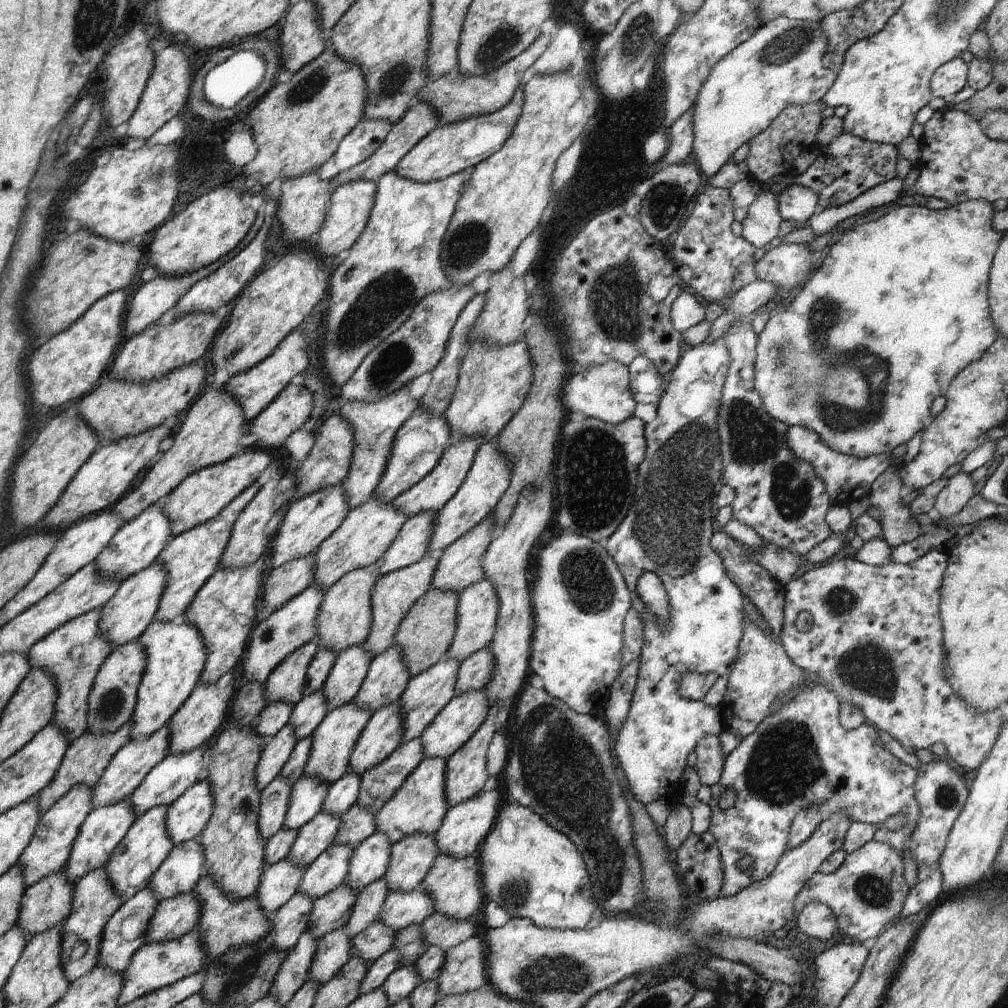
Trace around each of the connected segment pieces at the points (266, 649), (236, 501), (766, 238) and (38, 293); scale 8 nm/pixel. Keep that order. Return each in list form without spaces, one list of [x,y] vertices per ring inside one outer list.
[[[310,585],[302,594],[298,594],[286,602],[282,608],[272,612],[266,620],[252,629],[246,648],[246,656],[243,658],[244,680],[264,684],[274,668],[289,654],[316,639],[316,618],[318,618],[324,594],[325,590]]]
[[[254,482],[240,496],[233,498],[232,502],[225,506],[220,514],[216,515],[216,518],[212,518],[212,520],[208,520],[196,528],[191,528],[184,534],[173,536],[167,542],[165,549],[160,552],[160,556],[155,560],[160,566],[164,566],[166,588],[162,592],[158,612],[156,612],[153,622],[162,622],[162,620],[170,622],[182,619],[185,610],[194,600],[198,590],[219,569],[220,557],[230,539],[233,524],[260,488],[259,483]]]
[[[762,191],[750,204],[741,222],[741,237],[754,248],[763,248],[779,236],[779,226],[782,220],[777,197],[772,192]]]
[[[82,228],[56,242],[44,258],[44,266],[34,284],[34,292],[26,298],[26,320],[32,324],[38,338],[56,336],[68,330],[89,306],[107,294],[122,289],[133,290],[138,282],[136,270],[145,249],[140,244],[134,246],[132,241],[108,242],[106,238],[100,238]]]

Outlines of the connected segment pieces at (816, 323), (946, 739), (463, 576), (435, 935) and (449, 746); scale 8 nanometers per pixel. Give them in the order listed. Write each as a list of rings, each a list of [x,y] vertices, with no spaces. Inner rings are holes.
[[[969,200],[941,210],[931,210],[920,205],[894,206],[892,210],[888,210],[888,214],[877,220],[842,228],[831,243],[830,252],[823,263],[814,269],[810,277],[784,305],[774,310],[764,330],[757,335],[754,388],[768,416],[788,426],[802,426],[811,430],[820,436],[820,440],[828,448],[858,458],[891,454],[894,448],[900,444],[907,444],[917,432],[922,432],[932,422],[931,406],[934,400],[939,396],[945,396],[954,376],[969,364],[980,360],[999,337],[998,330],[992,322],[986,292],[989,289],[988,274],[991,264],[1004,236],[1003,232],[992,228],[994,213],[992,203],[986,200]]]
[[[930,550],[912,564],[870,566],[858,560],[843,558],[811,569],[786,585],[784,622],[780,644],[796,666],[822,676],[821,683],[836,694],[840,703],[860,708],[866,721],[879,732],[887,732],[907,751],[927,749],[932,744],[945,744],[948,755],[964,768],[978,768],[996,744],[1001,731],[1000,709],[978,712],[968,708],[944,678],[943,630],[940,620],[940,589],[948,555]],[[800,612],[812,616],[812,629],[800,632],[794,626]]]
[[[492,513],[490,516],[486,516],[484,522],[480,522],[478,526],[473,526],[468,534],[458,538],[454,544],[448,546],[438,560],[438,566],[434,570],[432,584],[430,584],[431,588],[442,590],[442,592],[462,592],[468,586],[482,582],[485,574],[480,560],[484,556],[488,545],[493,541],[496,533],[494,513]]]
[[[433,912],[421,922],[420,932],[426,946],[434,945],[447,951],[474,936],[476,926],[471,919],[454,920],[440,912]]]
[[[484,689],[470,690],[470,692],[458,694],[458,696],[452,698],[433,718],[433,721],[420,736],[422,748],[424,748],[424,756],[426,758],[450,758],[480,728],[490,707],[488,696],[486,696]]]

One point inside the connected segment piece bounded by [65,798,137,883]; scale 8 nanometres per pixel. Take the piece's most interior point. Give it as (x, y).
(104, 828)

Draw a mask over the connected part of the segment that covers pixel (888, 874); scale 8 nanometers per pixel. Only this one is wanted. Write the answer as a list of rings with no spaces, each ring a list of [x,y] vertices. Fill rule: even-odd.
[[[870,840],[848,854],[838,870],[828,874],[820,871],[812,874],[812,878],[802,886],[794,900],[796,914],[810,902],[821,902],[836,916],[838,930],[842,935],[847,934],[862,944],[870,945],[890,922],[900,919],[899,914],[909,893],[902,855],[880,840]]]

